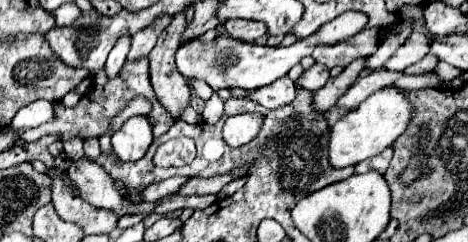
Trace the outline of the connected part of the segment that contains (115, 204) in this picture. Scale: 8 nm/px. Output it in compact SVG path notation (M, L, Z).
M86 158L76 160L68 168L68 176L76 182L80 194L88 194L86 200L96 206L96 208L106 208L112 210L116 216L126 216L126 214L152 214L162 200L156 202L130 202L124 196L120 196L112 184L112 178L108 172Z

